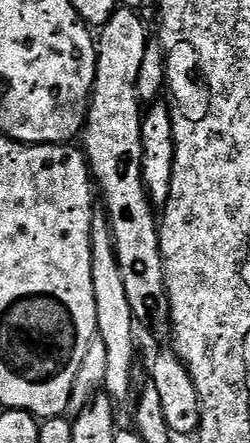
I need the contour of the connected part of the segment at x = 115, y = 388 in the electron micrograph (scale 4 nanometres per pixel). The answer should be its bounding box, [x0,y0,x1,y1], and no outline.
[90,215,134,401]

